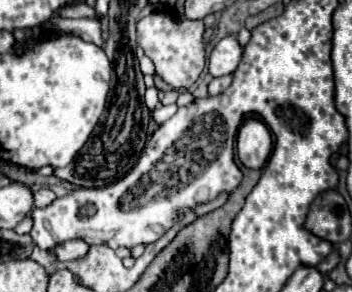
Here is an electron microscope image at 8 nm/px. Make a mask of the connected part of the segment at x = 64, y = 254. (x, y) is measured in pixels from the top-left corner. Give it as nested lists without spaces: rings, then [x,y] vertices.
[[[75,239],[75,241],[57,245],[53,251],[61,261],[73,261],[73,259],[83,259],[89,253],[89,245],[81,239]]]

